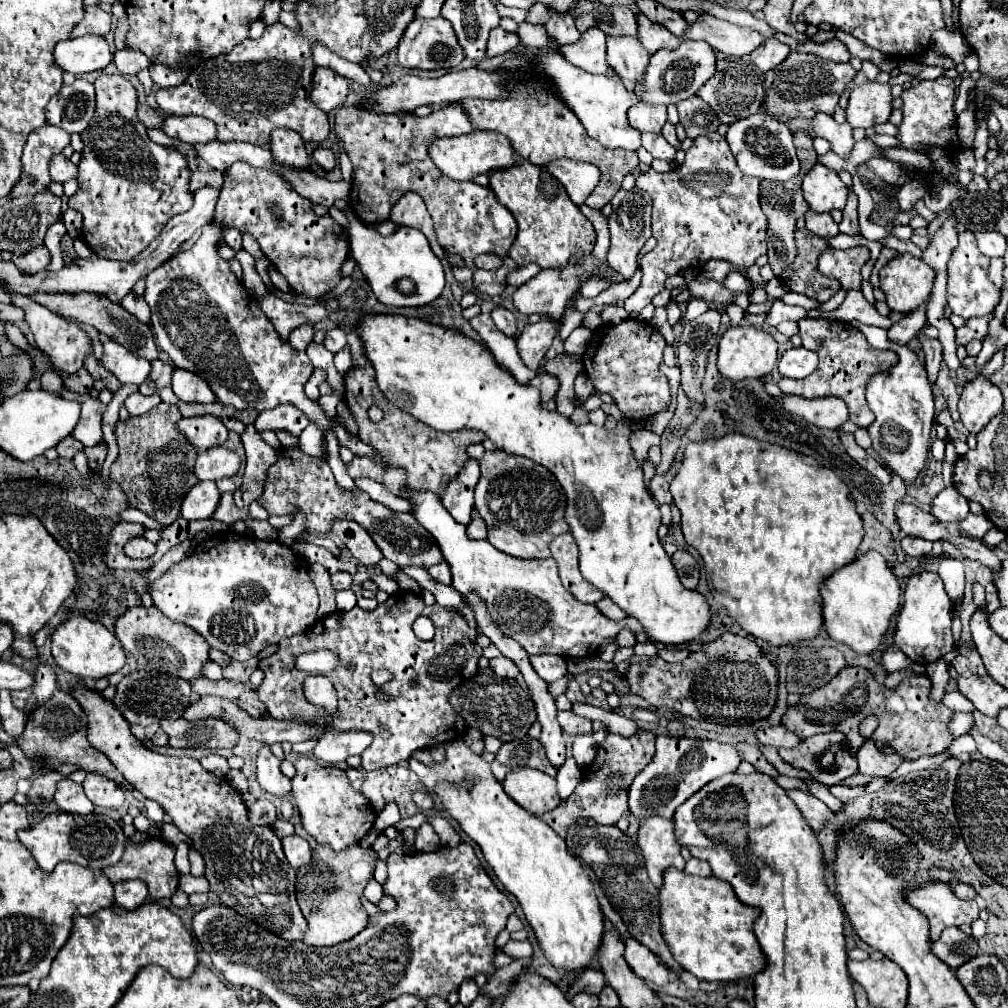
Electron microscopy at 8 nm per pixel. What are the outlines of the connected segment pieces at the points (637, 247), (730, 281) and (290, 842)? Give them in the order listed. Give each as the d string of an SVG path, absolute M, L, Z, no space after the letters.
M618 190L612 198L612 214L610 214L610 250L608 250L608 262L612 268L616 268L624 278L632 278L638 270L638 254L644 248L646 240L652 236L650 228L650 210L652 202L648 194L642 190Z
M730 272L726 276L726 280L724 280L724 286L730 288L730 290L734 290L734 292L752 292L754 290L752 280L746 278L746 276L742 276L740 272Z
M296 834L286 836L286 838L282 840L282 846L284 846L284 854L286 854L288 862L290 862L296 870L298 870L300 866L308 864L310 858L312 858L312 856L310 856L310 854L312 854L310 844L308 844L304 838L296 836Z

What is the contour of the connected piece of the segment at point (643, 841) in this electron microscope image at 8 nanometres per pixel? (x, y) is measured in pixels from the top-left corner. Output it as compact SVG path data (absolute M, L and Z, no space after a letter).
M652 816L648 822L642 822L638 830L638 846L642 848L650 880L658 888L662 886L666 868L674 866L678 870L684 870L684 858L680 856L680 846L674 840L672 820Z

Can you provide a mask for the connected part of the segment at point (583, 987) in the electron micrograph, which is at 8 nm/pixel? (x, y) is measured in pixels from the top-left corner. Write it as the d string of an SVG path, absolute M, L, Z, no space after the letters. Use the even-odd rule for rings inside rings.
M588 968L588 970L584 970L584 974L580 974L580 976L572 982L570 992L568 992L568 998L572 998L572 996L574 996L574 994L578 994L578 992L600 994L604 986L606 986L606 978L604 978L602 970Z

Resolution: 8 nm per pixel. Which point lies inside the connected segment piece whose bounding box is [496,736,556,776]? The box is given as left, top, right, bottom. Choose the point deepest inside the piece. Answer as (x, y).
(526, 751)

